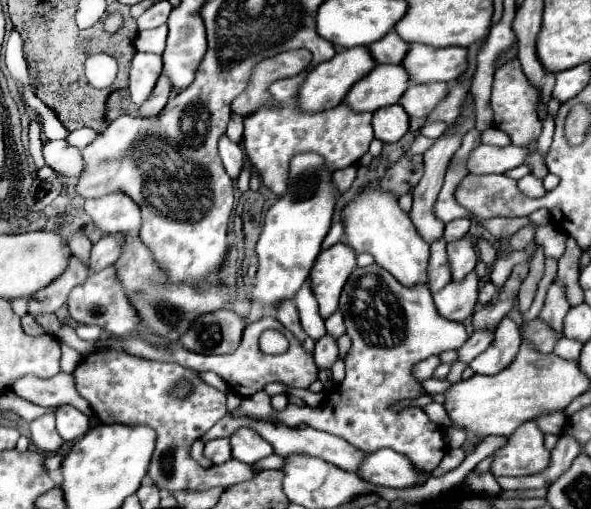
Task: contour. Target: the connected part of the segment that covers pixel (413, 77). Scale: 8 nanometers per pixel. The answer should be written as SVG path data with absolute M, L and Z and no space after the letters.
M411 44L401 66L405 66L411 84L449 82L467 68L467 48L431 48L425 44Z

